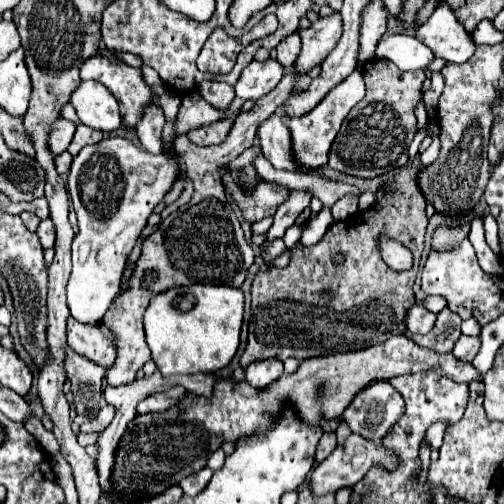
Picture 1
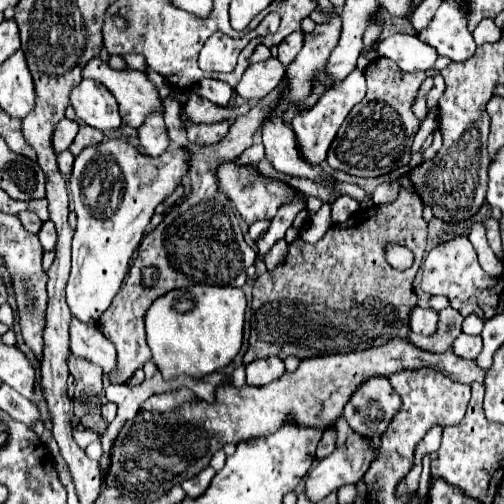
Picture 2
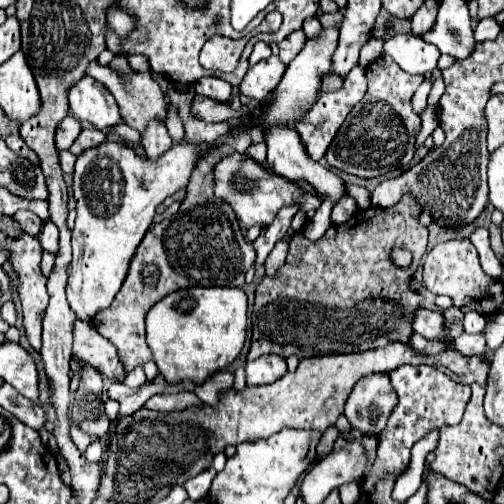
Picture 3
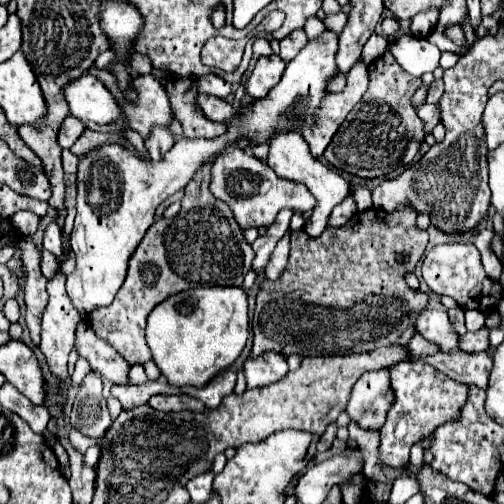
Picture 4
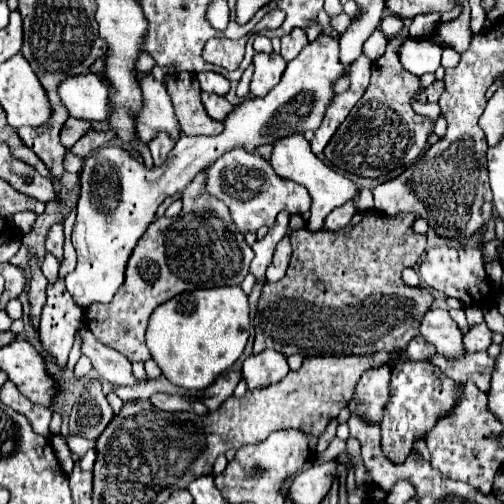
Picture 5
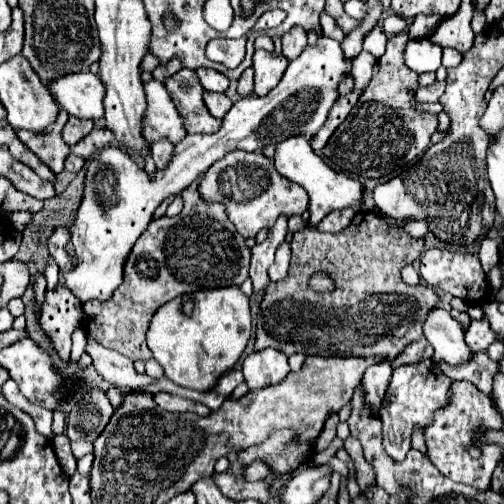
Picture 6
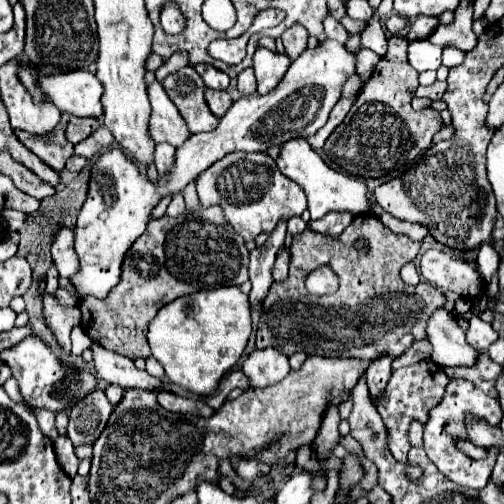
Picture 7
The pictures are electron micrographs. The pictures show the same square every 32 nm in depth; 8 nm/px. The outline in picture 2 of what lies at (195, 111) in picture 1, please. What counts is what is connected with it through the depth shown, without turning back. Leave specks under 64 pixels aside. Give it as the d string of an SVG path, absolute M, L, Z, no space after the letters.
M192 94L184 112L182 112L182 120L192 120L192 122L204 122L204 124L212 124L212 122L222 122L222 120L232 120L236 116L241 116L250 110L249 103L244 103L238 109L220 108L216 104L210 104L210 100L204 100L198 94Z

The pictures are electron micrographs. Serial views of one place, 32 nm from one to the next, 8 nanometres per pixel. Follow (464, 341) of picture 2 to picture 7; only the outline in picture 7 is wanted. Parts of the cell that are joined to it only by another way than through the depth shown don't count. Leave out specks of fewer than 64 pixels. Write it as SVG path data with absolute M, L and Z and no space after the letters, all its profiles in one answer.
M472 316L472 318L470 318L470 328L468 328L468 332L466 332L466 338L468 338L468 342L470 342L476 350L484 352L484 350L488 350L488 346L490 346L492 342L498 340L498 332L492 328L492 324L482 322L480 318Z

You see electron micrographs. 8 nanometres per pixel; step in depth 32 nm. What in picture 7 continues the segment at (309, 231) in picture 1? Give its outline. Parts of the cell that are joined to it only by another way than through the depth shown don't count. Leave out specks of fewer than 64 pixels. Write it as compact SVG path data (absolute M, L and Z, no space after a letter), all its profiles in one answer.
M304 138L288 140L282 144L280 158L276 160L280 172L294 180L308 196L308 210L312 220L324 216L326 212L352 212L354 216L358 214L370 214L372 212L372 198L368 192L368 186L362 180L354 180L346 174L340 174L324 164L324 160L312 150L312 146Z

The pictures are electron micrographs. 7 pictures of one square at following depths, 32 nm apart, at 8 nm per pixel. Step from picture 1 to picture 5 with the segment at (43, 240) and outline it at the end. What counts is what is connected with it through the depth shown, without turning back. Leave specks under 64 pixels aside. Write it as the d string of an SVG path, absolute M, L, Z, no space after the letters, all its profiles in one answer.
M54 224L48 232L48 238L46 238L46 250L52 256L56 256L58 262L64 262L64 240L66 240L66 236L64 236L62 224Z

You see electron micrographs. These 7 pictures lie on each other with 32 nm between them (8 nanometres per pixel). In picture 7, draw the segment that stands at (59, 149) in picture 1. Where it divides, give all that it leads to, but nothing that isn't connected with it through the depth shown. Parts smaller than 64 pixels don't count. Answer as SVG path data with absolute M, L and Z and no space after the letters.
M70 116L68 128L66 128L66 138L72 144L78 144L80 140L88 138L96 128L100 128L98 118L74 118L74 116Z

